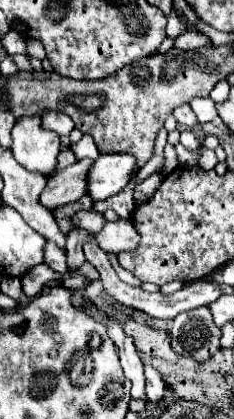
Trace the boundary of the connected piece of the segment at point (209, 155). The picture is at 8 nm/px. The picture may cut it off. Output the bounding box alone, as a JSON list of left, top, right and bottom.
[199,148,218,171]

